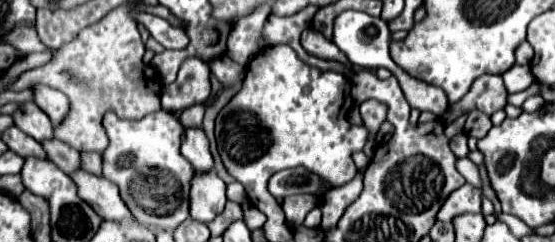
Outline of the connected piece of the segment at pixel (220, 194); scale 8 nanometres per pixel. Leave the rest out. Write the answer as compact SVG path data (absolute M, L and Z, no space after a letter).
M195 171L195 177L191 179L191 217L203 223L209 223L215 219L223 207L225 207L225 183L217 177L215 171L199 173Z

